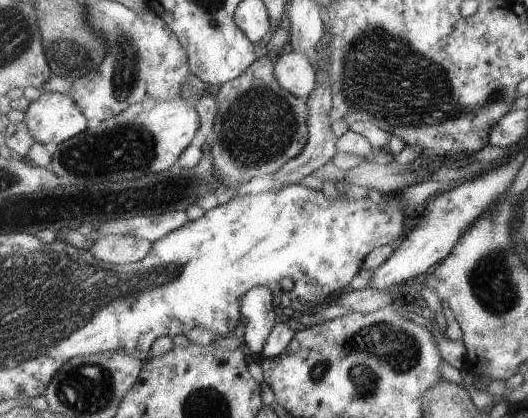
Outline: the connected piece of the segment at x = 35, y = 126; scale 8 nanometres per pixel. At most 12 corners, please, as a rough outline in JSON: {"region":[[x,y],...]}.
{"region":[[41,93],[25,122],[53,148],[84,133],[89,119],[68,94]]}

